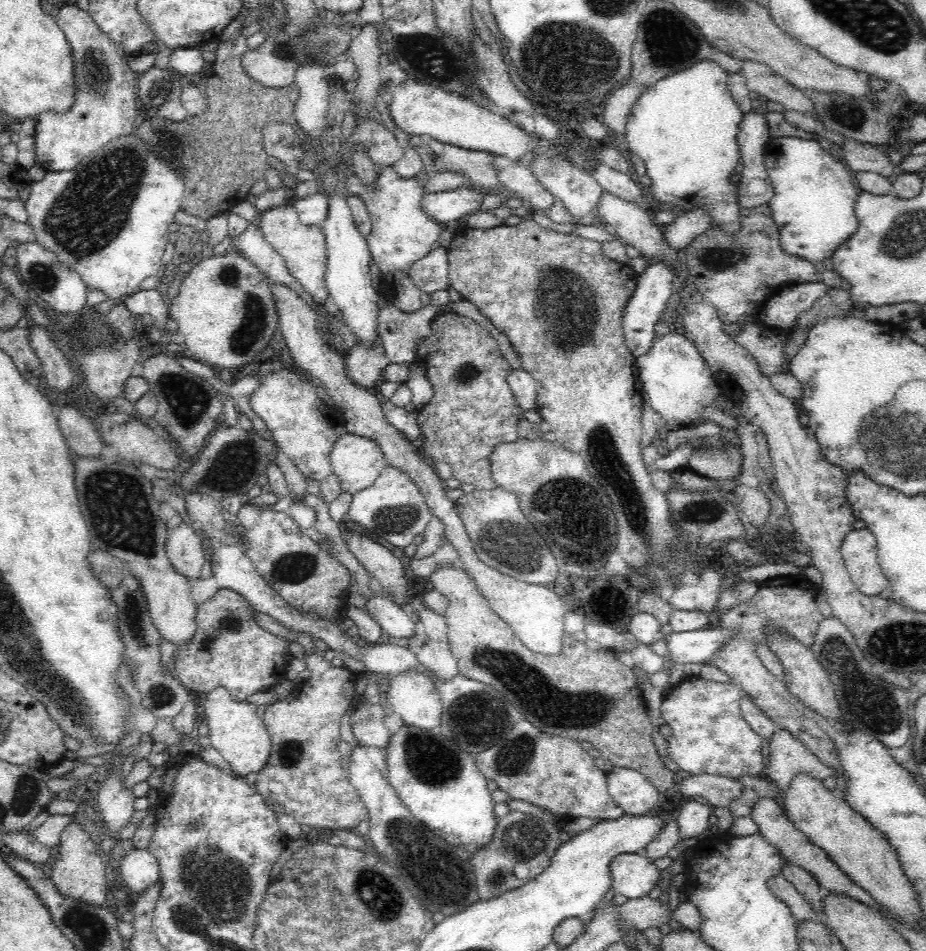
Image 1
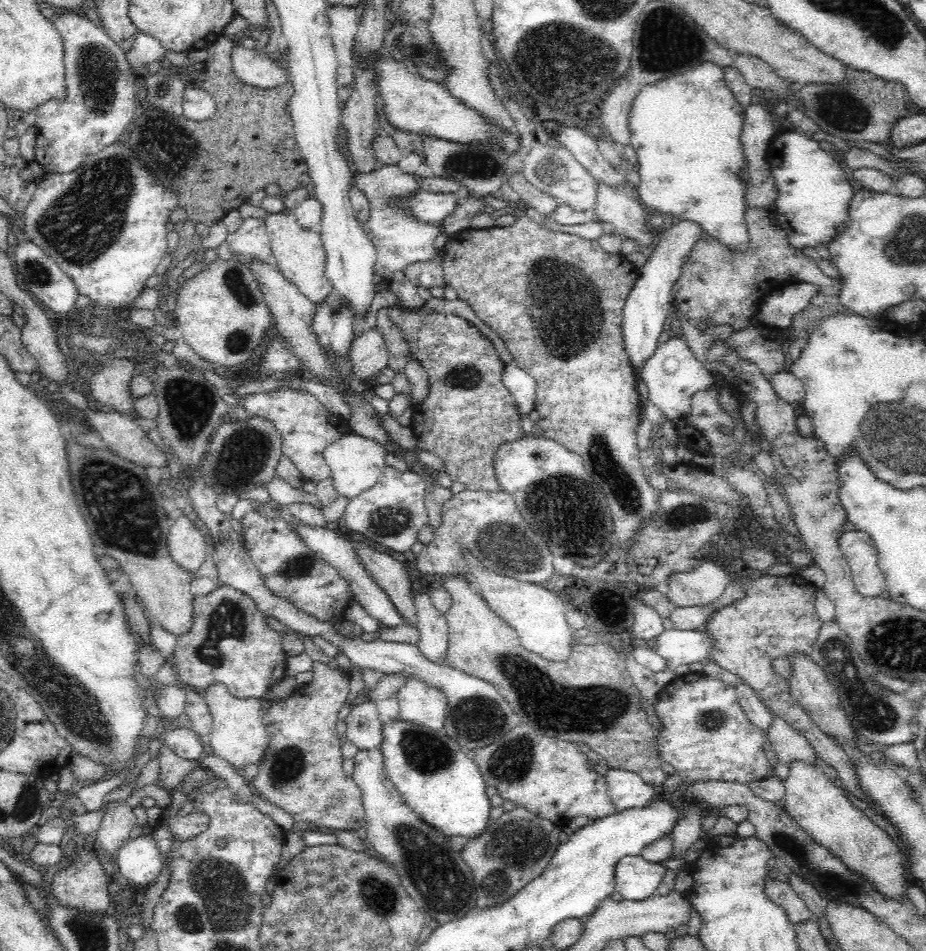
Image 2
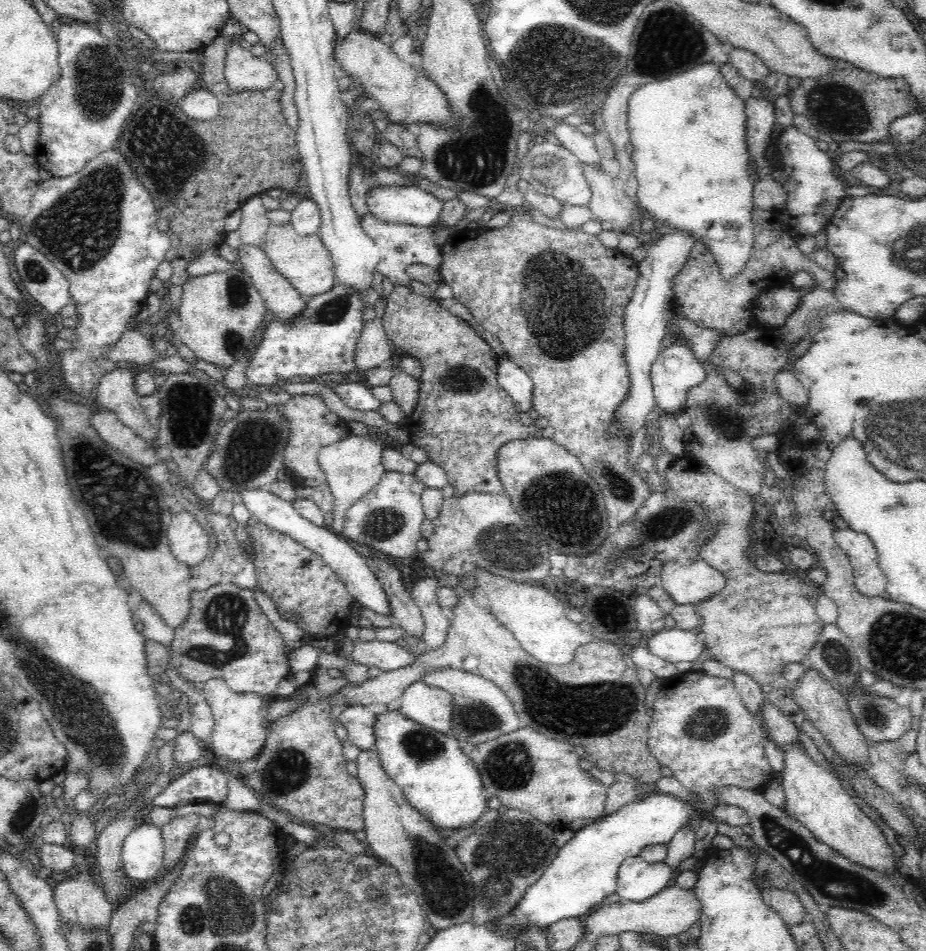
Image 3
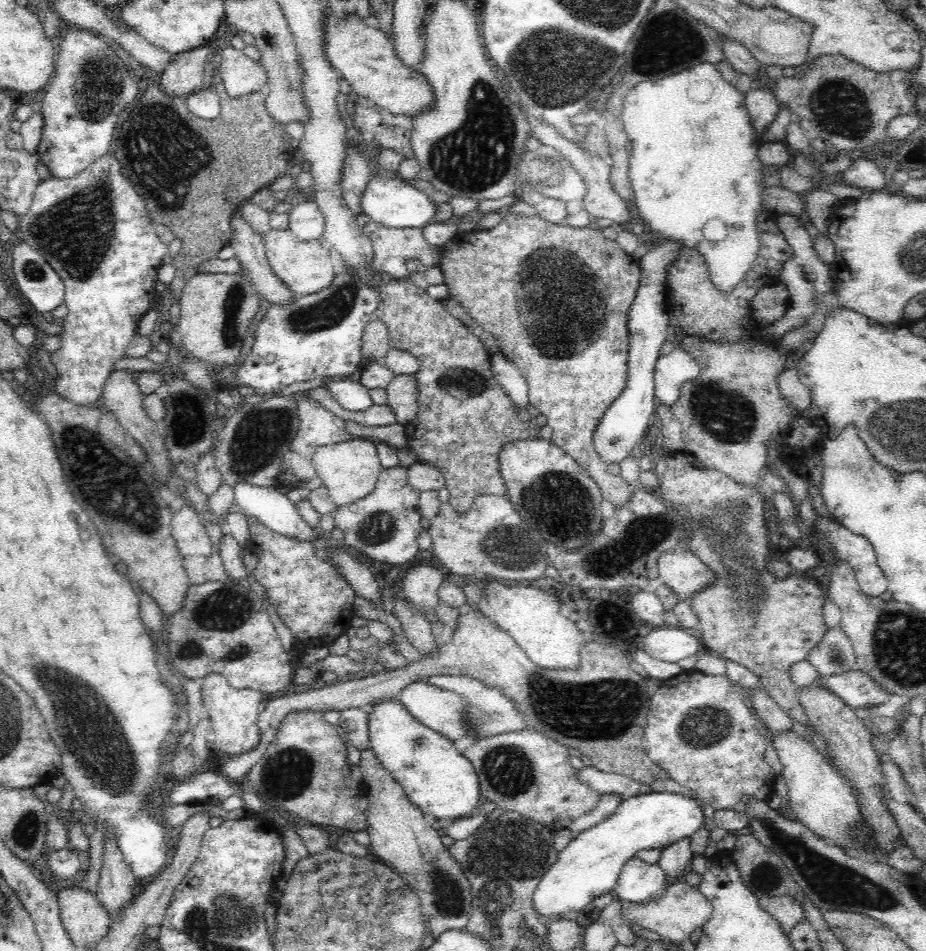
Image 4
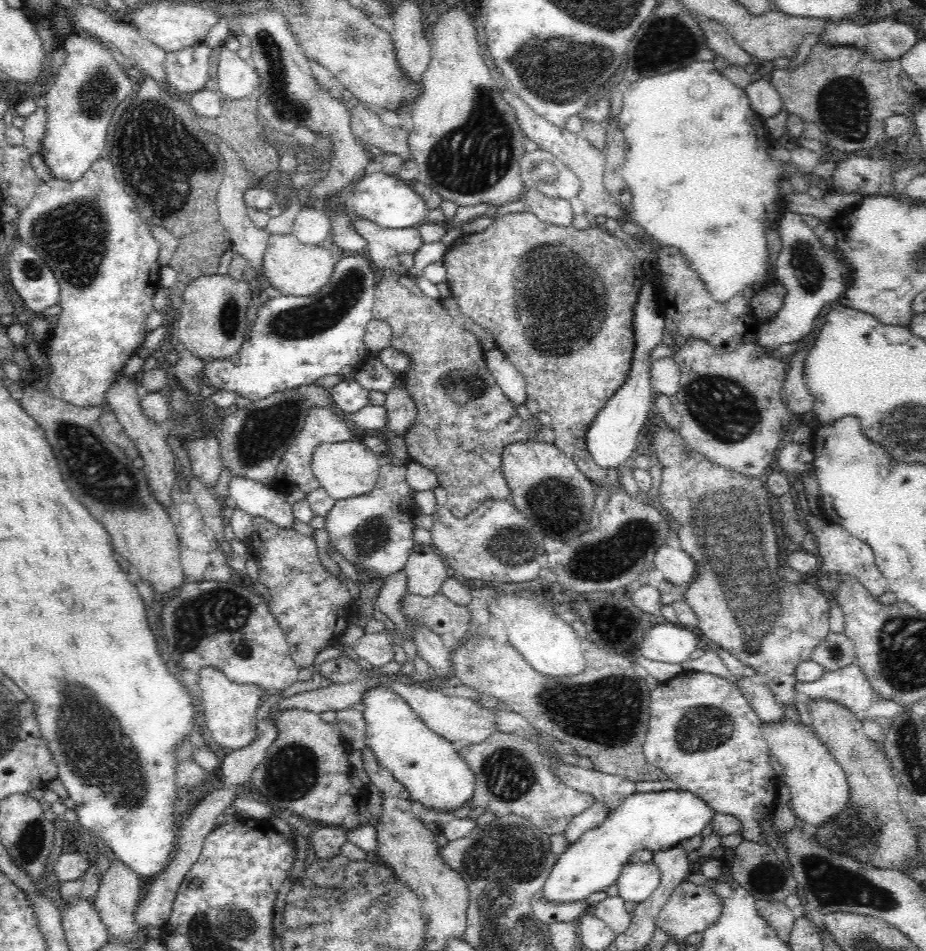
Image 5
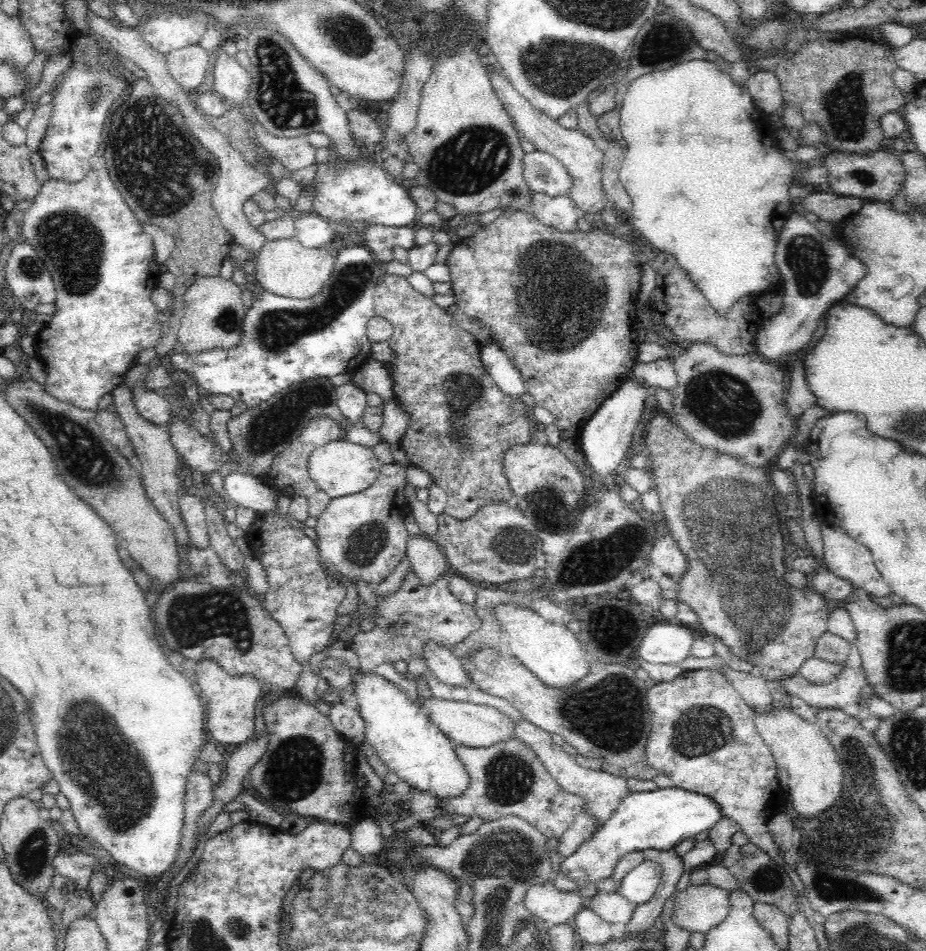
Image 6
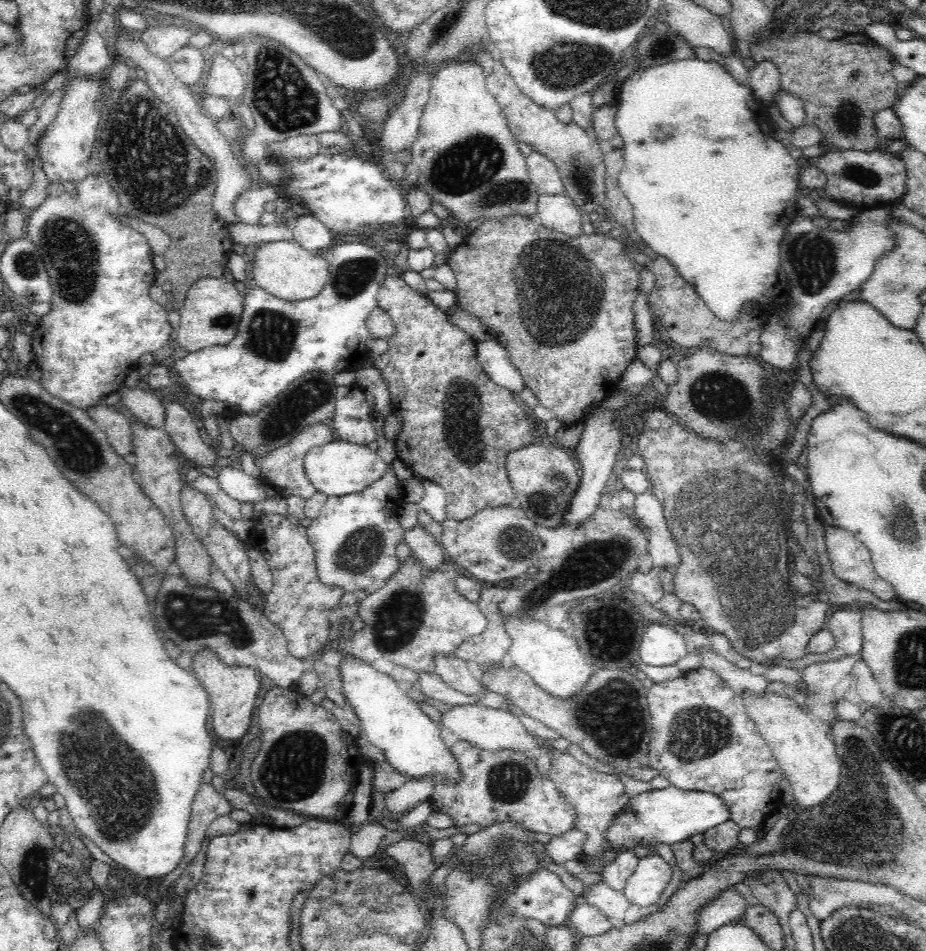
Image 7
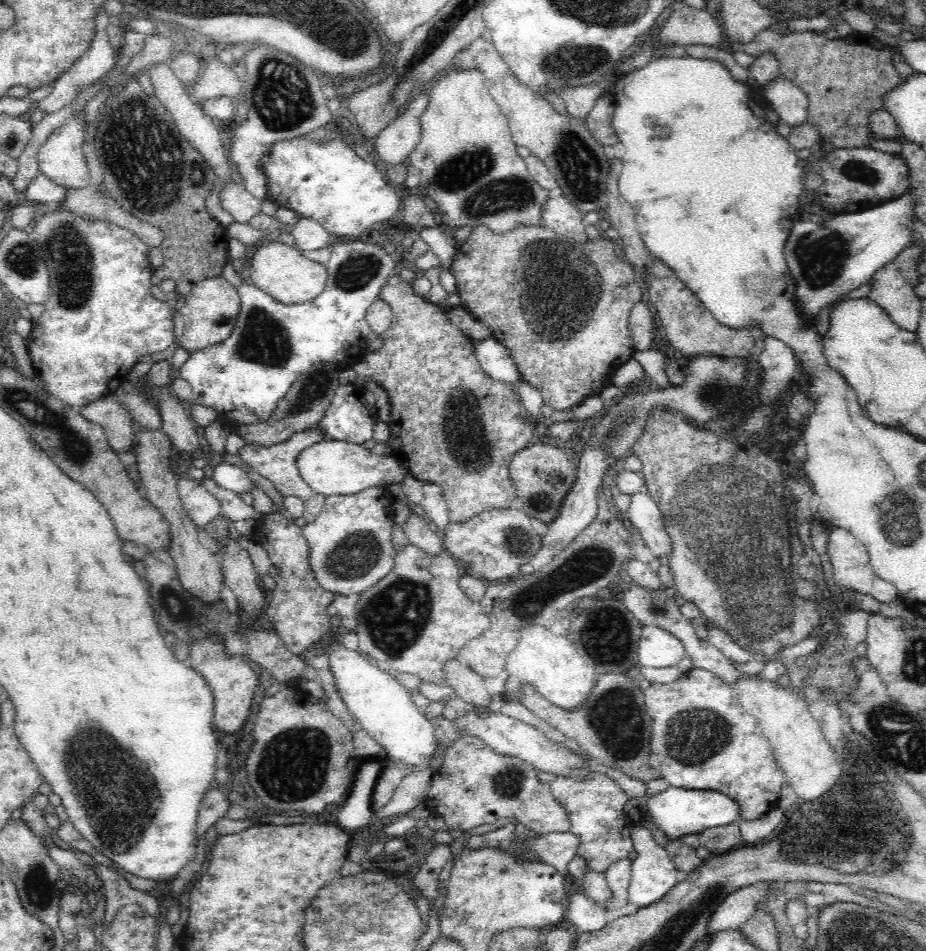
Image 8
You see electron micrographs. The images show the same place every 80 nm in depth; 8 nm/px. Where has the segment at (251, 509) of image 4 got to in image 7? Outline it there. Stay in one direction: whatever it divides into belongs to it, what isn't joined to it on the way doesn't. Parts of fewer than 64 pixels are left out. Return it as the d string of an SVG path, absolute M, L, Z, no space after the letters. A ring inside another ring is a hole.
M233 466L219 468L215 476L219 488L234 500L253 503L267 497L258 478L248 476L240 467L239 469Z

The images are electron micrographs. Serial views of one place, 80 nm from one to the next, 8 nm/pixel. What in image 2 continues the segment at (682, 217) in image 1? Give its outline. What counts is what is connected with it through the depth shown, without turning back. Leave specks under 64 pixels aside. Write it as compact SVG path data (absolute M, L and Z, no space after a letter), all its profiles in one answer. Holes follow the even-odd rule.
M688 221L674 222L672 226L666 226L658 230L657 240L654 246L646 251L647 260L638 268L638 276L634 281L630 294L627 296L623 308L623 341L628 362L636 377L636 391L638 391L638 416L645 411L645 406L651 402L648 385L643 381L641 372L643 364L654 354L658 344L658 338L665 329L666 317L673 309L674 282L682 274L682 267L686 256L692 251L699 237L702 236L700 226Z

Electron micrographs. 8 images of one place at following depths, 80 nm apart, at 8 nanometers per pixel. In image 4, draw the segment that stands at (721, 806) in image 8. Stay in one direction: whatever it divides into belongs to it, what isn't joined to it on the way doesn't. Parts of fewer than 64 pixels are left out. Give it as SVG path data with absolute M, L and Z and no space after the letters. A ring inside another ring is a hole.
M642 791L636 796L622 801L606 820L587 828L573 838L559 852L556 862L544 874L533 894L533 907L537 915L554 916L568 910L582 910L594 898L613 892L622 867L634 854L642 849L663 849L677 840L688 839L703 828L704 810L692 797L672 792Z

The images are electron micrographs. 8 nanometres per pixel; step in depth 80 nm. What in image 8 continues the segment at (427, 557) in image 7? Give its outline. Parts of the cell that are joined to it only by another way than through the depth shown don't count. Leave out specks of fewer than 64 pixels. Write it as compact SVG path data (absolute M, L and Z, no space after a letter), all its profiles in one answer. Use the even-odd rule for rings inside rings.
M412 512L403 524L403 529L412 545L416 545L432 556L443 548L442 539L426 517Z

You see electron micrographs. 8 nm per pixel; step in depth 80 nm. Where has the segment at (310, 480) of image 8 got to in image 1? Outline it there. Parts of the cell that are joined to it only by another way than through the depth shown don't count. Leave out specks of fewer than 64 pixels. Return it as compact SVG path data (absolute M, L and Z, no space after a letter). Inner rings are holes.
M348 432L330 449L329 458L341 492L352 496L372 487L387 465L376 441Z

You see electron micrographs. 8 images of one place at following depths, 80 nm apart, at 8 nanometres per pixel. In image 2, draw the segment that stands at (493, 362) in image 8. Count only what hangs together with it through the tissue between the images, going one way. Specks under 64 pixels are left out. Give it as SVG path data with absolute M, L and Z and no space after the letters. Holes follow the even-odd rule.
M514 362L504 363L501 379L504 387L513 396L517 412L520 415L532 412L536 400L536 379Z

